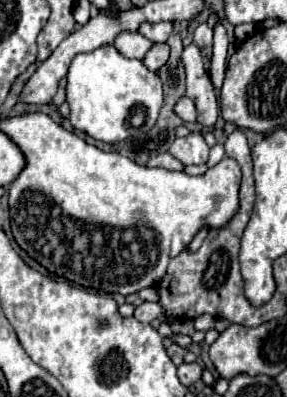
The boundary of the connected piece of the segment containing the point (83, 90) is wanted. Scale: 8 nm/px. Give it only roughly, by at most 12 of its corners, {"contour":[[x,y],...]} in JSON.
{"contour":[[113,45],[73,59],[69,121],[103,143],[147,133],[157,73]]}

